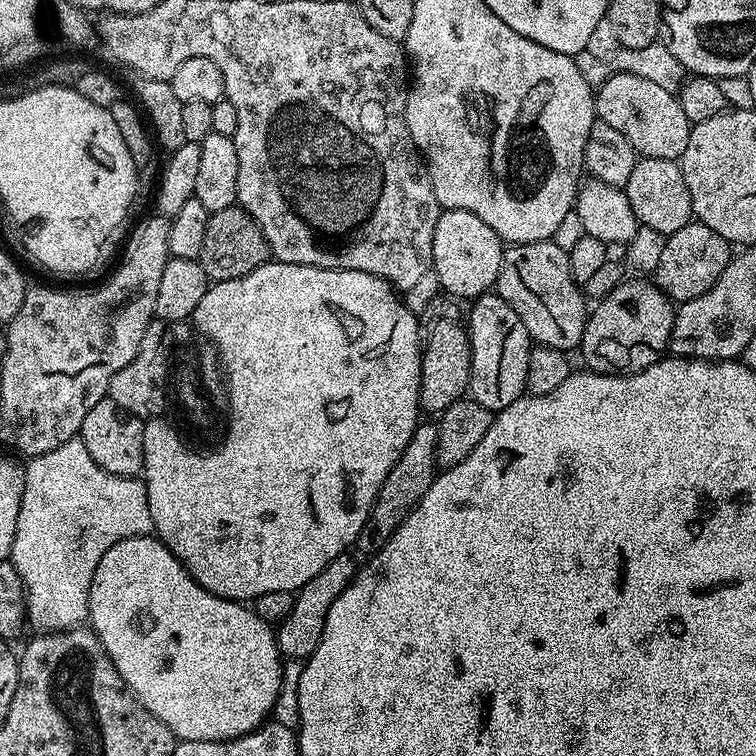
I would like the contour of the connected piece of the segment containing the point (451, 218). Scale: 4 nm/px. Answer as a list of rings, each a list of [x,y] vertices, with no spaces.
[[[449,208],[441,211],[438,226],[434,226],[431,271],[435,272],[441,289],[449,297],[468,302],[485,295],[495,285],[505,247],[505,241],[500,239],[497,232],[490,230],[490,226],[486,226],[478,214]]]

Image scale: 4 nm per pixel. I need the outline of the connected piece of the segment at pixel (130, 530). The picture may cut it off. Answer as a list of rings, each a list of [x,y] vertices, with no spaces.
[[[79,438],[62,442],[58,450],[31,457],[24,468],[22,506],[10,557],[10,562],[18,570],[18,578],[22,578],[24,583],[27,627],[33,628],[31,631],[36,634],[81,627],[88,619],[90,582],[94,578],[94,570],[98,570],[98,562],[102,562],[102,554],[126,538],[150,536],[155,531],[143,479],[102,470],[102,466],[90,458],[90,450],[86,450]]]

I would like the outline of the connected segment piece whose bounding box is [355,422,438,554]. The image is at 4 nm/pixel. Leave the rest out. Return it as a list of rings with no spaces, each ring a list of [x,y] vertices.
[[[417,423],[410,442],[406,442],[406,450],[402,450],[398,462],[394,462],[394,470],[390,470],[390,474],[386,474],[386,482],[382,482],[382,486],[378,490],[374,506],[355,543],[355,547],[361,548],[364,554],[375,554],[382,546],[386,546],[386,542],[390,542],[394,530],[398,530],[398,526],[402,526],[404,519],[411,514],[414,506],[418,506],[418,502],[426,494],[426,490],[430,490],[430,486],[436,481],[438,430],[435,423],[424,423]]]

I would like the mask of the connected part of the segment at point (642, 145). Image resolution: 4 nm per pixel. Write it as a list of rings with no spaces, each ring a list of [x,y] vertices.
[[[613,71],[595,89],[596,114],[606,126],[614,126],[634,146],[641,157],[666,158],[679,161],[686,150],[692,125],[682,111],[679,95],[670,89],[663,89],[649,79],[638,78],[635,74]]]

